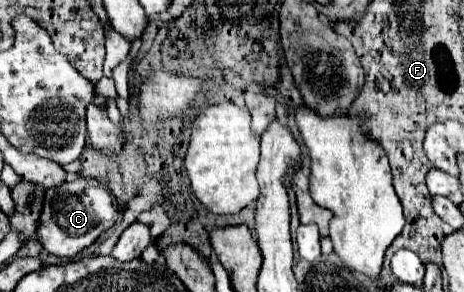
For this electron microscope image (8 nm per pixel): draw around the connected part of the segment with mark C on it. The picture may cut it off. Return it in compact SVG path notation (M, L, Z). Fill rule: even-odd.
M77 177L45 191L43 213L39 219L39 243L57 257L75 257L89 247L103 231L111 229L117 219L113 193L97 179Z

